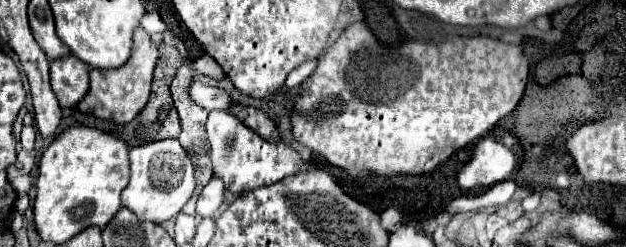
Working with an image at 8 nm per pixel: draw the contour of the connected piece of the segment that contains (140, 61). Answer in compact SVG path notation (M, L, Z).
M138 27L134 31L134 45L132 45L132 55L130 61L118 69L92 69L90 71L90 89L86 97L78 103L78 109L82 113L92 113L100 119L112 119L116 123L130 123L148 103L150 97L150 85L152 85L152 73L158 63L158 47L150 39L150 35Z

